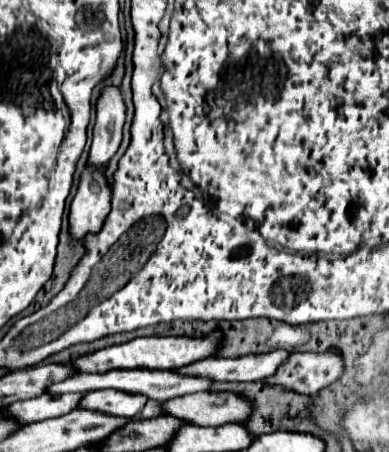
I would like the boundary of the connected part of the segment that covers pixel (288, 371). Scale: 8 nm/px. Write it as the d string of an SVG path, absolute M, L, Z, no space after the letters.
M298 352L292 354L272 378L266 378L264 382L268 384L280 384L286 390L294 390L300 394L316 394L318 390L334 384L336 380L340 380L340 376L344 374L344 356L340 352Z

